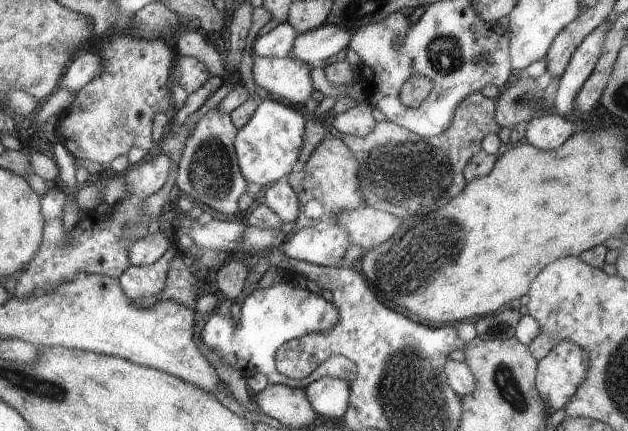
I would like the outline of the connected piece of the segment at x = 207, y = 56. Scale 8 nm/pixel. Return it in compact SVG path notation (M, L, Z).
M189 28L176 40L176 51L178 56L194 57L204 62L207 66L207 72L210 71L212 77L227 76L227 70L220 54L212 47L208 46L204 38L197 29Z

